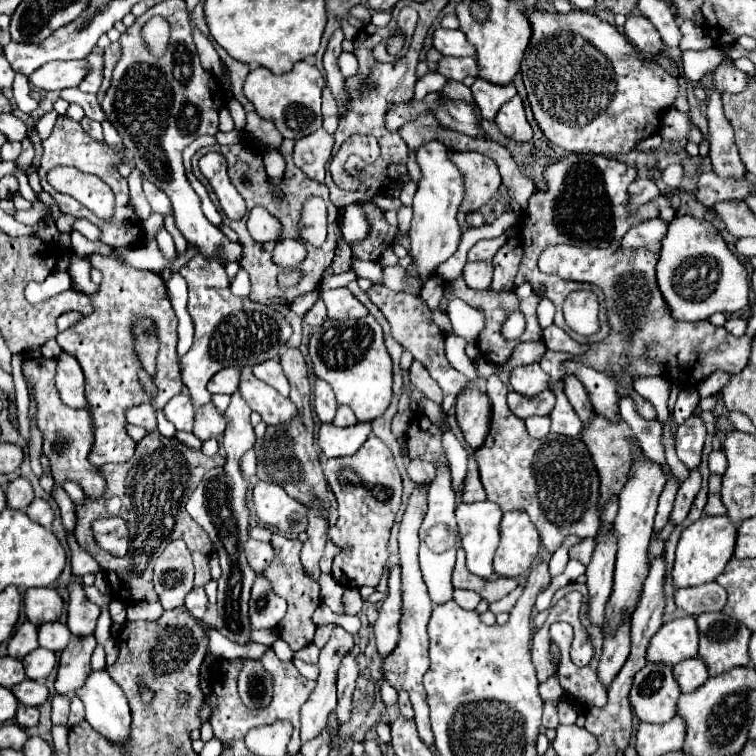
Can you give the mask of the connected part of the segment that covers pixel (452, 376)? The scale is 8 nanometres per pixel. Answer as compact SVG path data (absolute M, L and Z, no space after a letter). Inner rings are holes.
M371 286L367 290L367 296L371 298L371 302L385 314L385 318L391 324L391 334L393 338L413 354L415 360L419 360L427 372L431 374L431 378L441 386L443 390L443 404L441 408L445 412L451 412L455 398L459 396L459 392L463 390L463 386L467 384L467 378L457 372L445 358L445 350L443 350L443 332L439 330L439 326L431 320L431 310L429 306L419 298L419 296L411 296L411 294L399 294L399 292L391 292L385 286Z

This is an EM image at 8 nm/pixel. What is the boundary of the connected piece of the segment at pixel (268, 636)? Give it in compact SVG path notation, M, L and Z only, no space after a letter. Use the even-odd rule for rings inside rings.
M253 630L251 632L253 642L261 642L261 644L267 644L267 646L271 646L277 638L279 638L279 634L275 630Z

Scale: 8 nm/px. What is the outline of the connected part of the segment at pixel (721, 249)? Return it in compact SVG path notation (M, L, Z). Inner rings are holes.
M687 214L675 216L669 222L667 234L663 238L661 258L657 262L657 284L675 320L707 320L715 312L733 314L745 308L749 302L749 279L745 266L737 260L737 256L729 250L721 234L709 222L697 220Z

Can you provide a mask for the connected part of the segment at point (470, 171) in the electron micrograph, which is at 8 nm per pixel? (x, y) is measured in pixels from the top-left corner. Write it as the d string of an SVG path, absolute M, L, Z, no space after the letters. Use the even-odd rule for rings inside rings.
M451 152L449 158L459 166L459 170L463 170L463 176L467 178L467 190L459 210L465 214L479 210L501 186L501 176L495 162L477 152Z

